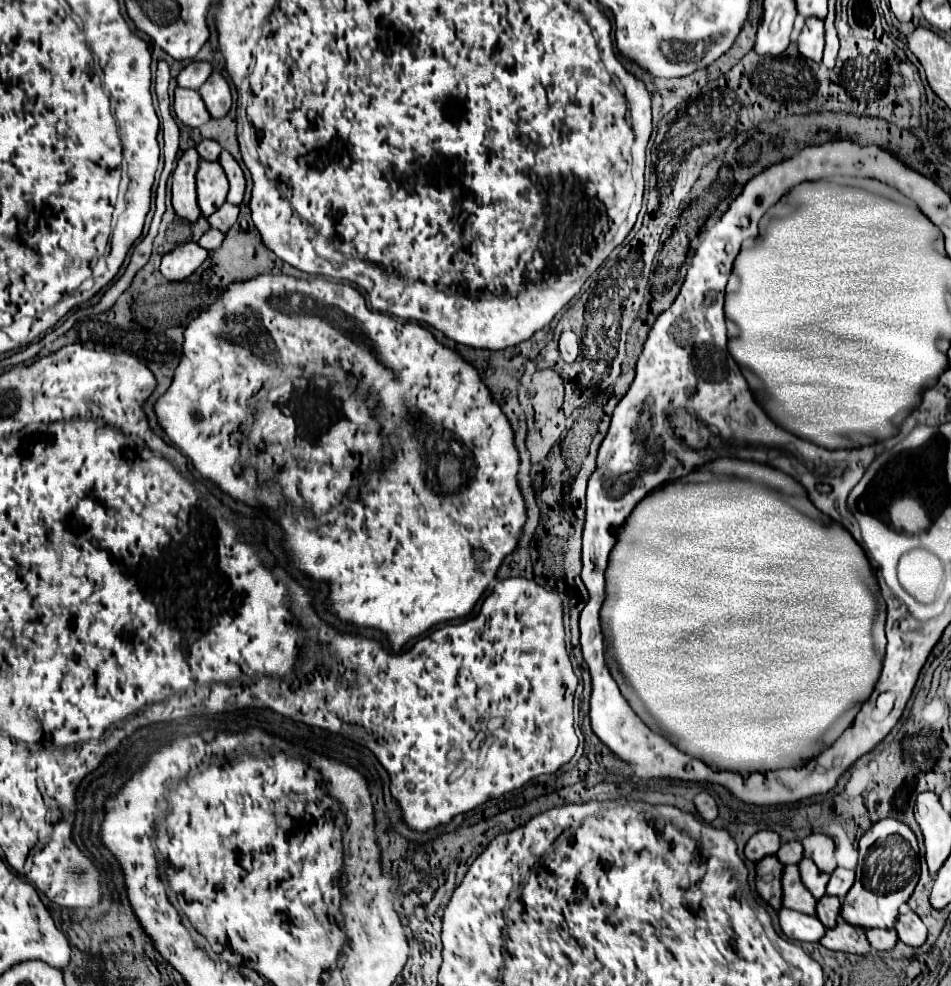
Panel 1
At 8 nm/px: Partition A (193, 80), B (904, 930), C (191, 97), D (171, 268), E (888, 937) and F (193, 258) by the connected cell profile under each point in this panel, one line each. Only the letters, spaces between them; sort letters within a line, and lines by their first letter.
A
B
C
D F
E

